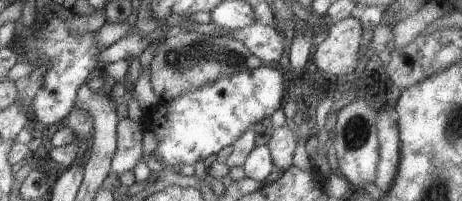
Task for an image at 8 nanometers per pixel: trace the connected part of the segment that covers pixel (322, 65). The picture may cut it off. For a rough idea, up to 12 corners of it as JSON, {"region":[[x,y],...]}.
{"region":[[345,17],[313,45],[318,71],[342,77],[357,66],[362,28]]}

